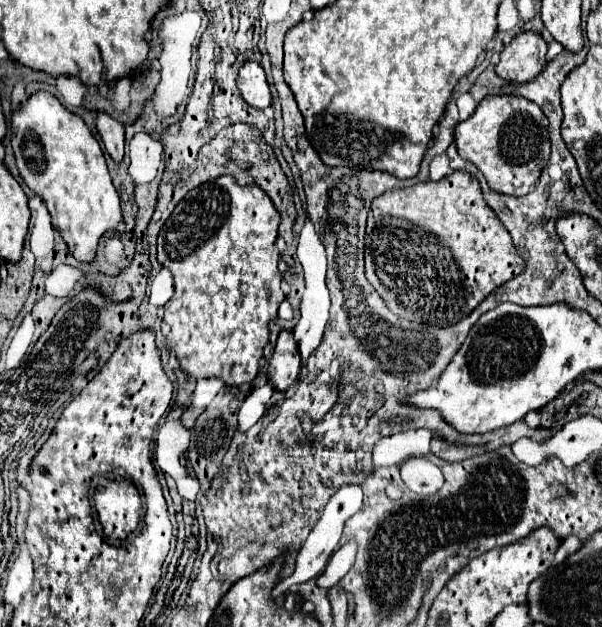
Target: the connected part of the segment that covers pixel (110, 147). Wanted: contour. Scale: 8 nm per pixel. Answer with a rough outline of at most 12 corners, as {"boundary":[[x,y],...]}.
{"boundary":[[95,111],[105,151],[123,159],[125,127],[105,111]]}

